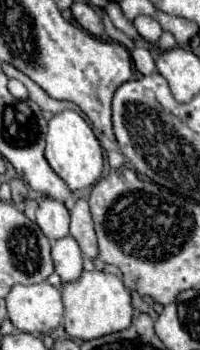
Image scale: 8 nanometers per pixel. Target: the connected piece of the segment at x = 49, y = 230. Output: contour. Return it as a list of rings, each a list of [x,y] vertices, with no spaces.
[[[44,197],[36,211],[36,221],[48,239],[60,239],[68,235],[70,213],[68,209],[50,197]]]

